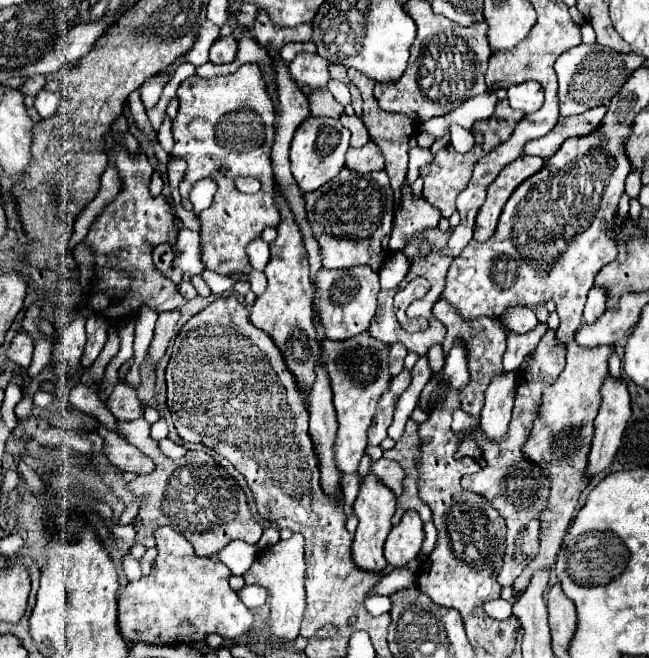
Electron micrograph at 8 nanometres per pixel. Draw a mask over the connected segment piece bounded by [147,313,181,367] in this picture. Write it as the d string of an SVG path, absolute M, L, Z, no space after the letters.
M159 313L157 325L155 325L155 337L149 345L149 363L153 367L159 365L161 357L165 355L165 349L169 345L169 341L175 337L175 325L179 321L179 313Z

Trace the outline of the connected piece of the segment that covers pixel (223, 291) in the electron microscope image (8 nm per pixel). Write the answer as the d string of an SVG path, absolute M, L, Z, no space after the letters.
M207 269L201 273L201 276L207 281L207 285L211 287L211 291L213 291L215 295L227 295L227 293L231 293L235 281L241 281L239 275L227 277L227 275L219 275L219 273Z

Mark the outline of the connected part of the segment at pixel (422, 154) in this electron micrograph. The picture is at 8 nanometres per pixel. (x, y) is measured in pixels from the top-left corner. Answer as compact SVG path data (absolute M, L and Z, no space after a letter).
M423 147L409 149L409 173L407 173L409 185L413 185L413 181L419 177L419 167L433 163L433 159L435 157L433 157L431 149L423 149Z

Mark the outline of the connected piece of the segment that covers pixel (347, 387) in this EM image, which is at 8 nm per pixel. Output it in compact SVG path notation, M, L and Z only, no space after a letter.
M367 331L347 339L347 341L329 341L323 343L323 363L327 365L331 387L333 387L333 403L337 411L337 439L333 445L335 463L341 473L357 473L359 461L367 447L367 429L377 411L377 401L383 391L389 387L391 375L387 371L389 345L375 341Z

